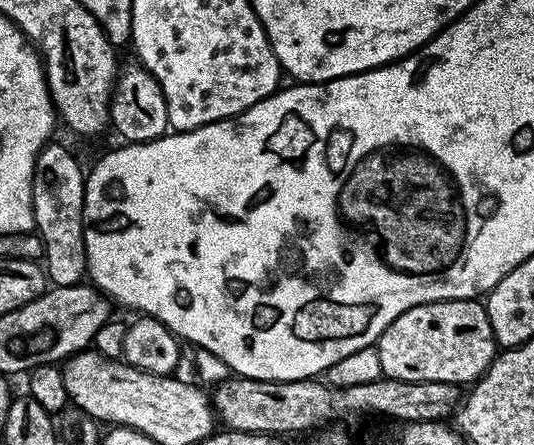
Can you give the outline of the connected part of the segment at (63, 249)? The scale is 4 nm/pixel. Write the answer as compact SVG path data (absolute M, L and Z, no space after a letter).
M49 143L36 157L32 176L32 206L35 232L44 240L42 264L53 286L79 285L88 271L84 242L84 179L86 173L64 145Z

